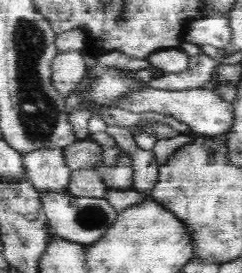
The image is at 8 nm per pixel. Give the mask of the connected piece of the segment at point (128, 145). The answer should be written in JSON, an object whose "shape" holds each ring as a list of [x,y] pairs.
{"shape":[[[109,125],[106,133],[115,138],[116,146],[121,147],[123,156],[129,159],[129,165],[133,171],[129,188],[135,193],[151,196],[160,165],[154,153],[139,147],[125,127]]]}

